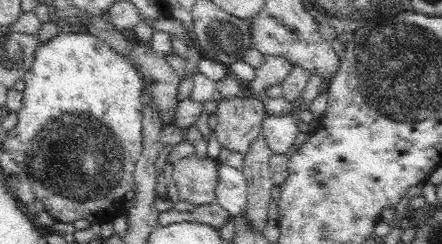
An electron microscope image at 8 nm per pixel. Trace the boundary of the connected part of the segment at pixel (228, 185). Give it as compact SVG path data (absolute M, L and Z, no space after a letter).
M218 162L218 184L215 188L217 203L230 216L240 215L246 205L248 185L244 173Z

